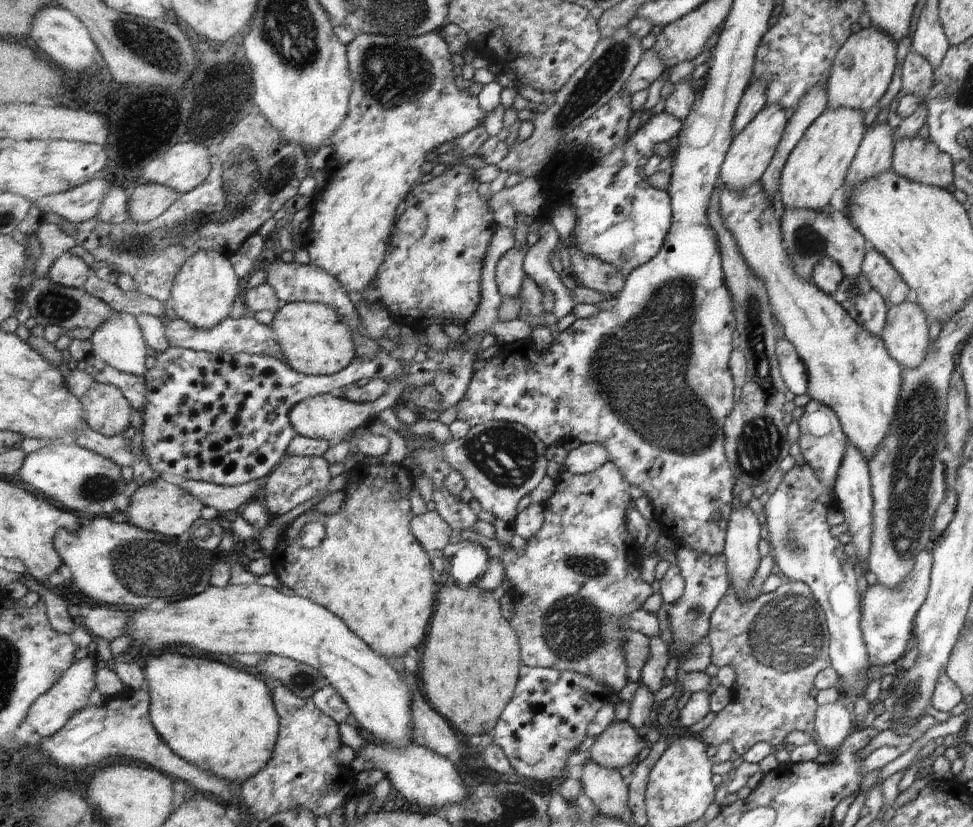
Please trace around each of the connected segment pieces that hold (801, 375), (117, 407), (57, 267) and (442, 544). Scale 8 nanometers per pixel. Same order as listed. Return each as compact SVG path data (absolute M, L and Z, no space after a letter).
M778 340L776 355L781 378L787 387L787 391L796 396L809 393L809 379L800 356L795 347L787 340Z
M96 382L81 399L88 425L96 432L112 437L131 426L133 404L119 386Z
M67 251L53 263L49 275L60 286L83 289L93 273L87 261Z
M438 510L416 516L411 524L416 538L429 552L445 550L450 545L454 530Z

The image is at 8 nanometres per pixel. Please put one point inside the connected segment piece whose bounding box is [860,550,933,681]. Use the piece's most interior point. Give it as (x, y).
(887, 618)

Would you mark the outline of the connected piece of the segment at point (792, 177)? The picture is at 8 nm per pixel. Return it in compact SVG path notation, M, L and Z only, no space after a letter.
M826 109L823 114L820 114L796 144L782 170L779 189L784 209L788 211L798 211L799 209L820 211L830 206L834 192L845 184L847 171L852 160L857 156L859 145L862 143L866 130L864 113L856 110L837 109L832 111Z

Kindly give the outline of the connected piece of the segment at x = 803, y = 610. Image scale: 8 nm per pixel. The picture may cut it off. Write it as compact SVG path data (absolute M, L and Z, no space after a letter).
M784 581L775 592L770 592L768 594L762 594L756 596L755 600L750 600L744 603L739 600L737 593L733 590L731 584L729 584L728 595L723 597L723 600L719 607L716 608L716 611L711 617L711 628L707 636L704 636L704 641L711 647L711 663L718 666L732 666L736 670L736 682L734 686L730 689L731 696L730 702L726 707L716 714L716 718L712 720L712 724L708 728L704 729L701 733L701 738L706 742L706 744L719 747L721 744L730 742L734 751L743 755L743 753L751 750L755 744L759 742L767 742L770 746L773 746L775 749L782 747L783 740L786 740L786 736L790 732L802 731L810 732L810 734L815 734L814 728L814 714L816 714L816 708L818 704L816 699L810 696L810 690L814 687L814 678L820 670L828 668L831 666L830 657L828 656L828 646L830 642L830 633L829 628L826 626L826 618L823 609L820 607L818 600L812 595L810 588L802 582L799 581Z

